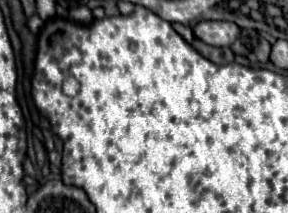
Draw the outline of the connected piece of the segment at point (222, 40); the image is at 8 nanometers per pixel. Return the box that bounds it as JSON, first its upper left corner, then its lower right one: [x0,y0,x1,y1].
[192,21,240,47]

